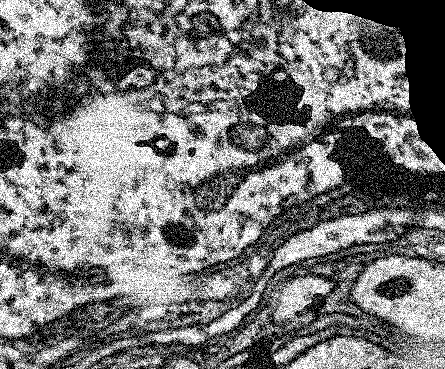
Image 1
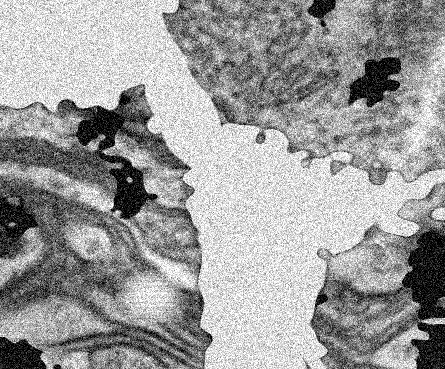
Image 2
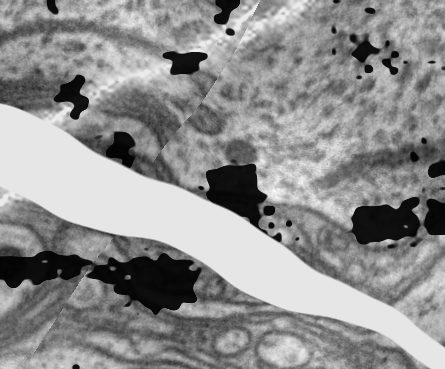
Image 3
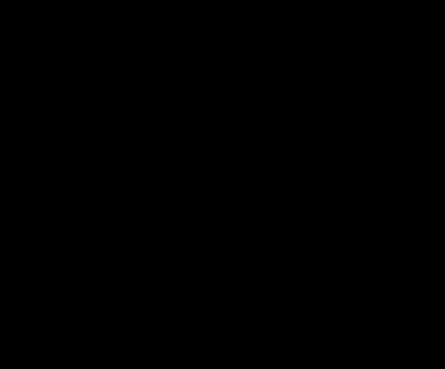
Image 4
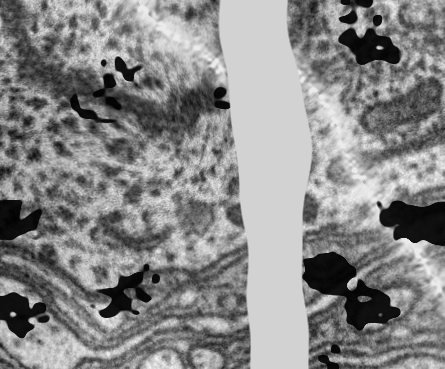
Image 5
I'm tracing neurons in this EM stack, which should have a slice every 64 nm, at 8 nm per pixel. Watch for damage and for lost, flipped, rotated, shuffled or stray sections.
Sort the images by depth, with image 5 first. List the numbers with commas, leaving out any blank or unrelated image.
5, 1, 2, 3

